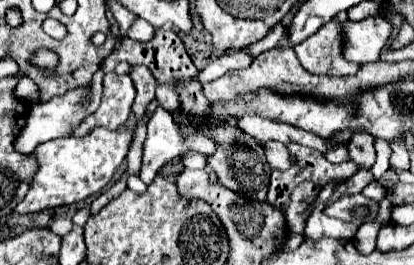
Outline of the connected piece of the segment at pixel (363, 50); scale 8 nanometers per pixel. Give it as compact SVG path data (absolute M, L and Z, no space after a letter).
M366 17L358 23L346 21L344 23L344 57L354 63L370 63L380 59L380 51L386 45L392 25L384 17Z

